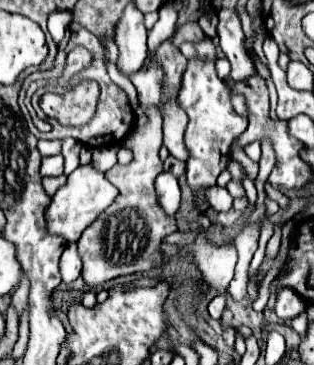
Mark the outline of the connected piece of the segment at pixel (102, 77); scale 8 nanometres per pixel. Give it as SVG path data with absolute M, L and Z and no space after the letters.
M70 27L70 35L68 35L68 39L66 39L64 45L72 47L72 45L78 45L78 43L84 45L84 47L88 47L88 49L94 53L94 63L92 63L86 71L82 71L82 73L78 73L74 76L70 80L70 83L79 83L87 78L92 78L94 81L98 81L98 85L100 85L100 99L98 99L98 105L96 105L96 113L94 113L94 117L92 117L86 125L80 125L80 127L66 127L66 125L60 125L56 119L47 117L46 113L44 113L44 111L40 109L40 105L38 105L40 97L44 95L44 89L38 89L38 91L32 95L32 107L36 109L36 113L40 119L52 123L52 131L46 133L46 139L74 137L76 141L86 143L86 145L96 145L96 143L100 143L102 139L108 139L108 143L120 143L120 141L132 131L132 127L134 127L134 113L132 113L132 109L130 109L128 95L126 95L126 93L124 93L124 91L122 91L122 89L120 89L120 87L108 77L106 57L104 57L104 49L102 49L102 45L98 43L98 37L92 35L92 33L90 33L88 29L84 29L84 27Z

